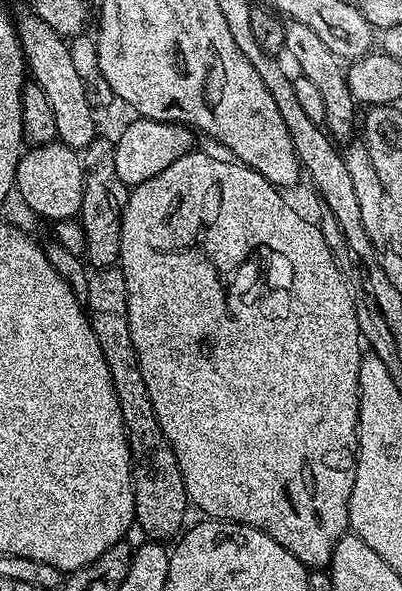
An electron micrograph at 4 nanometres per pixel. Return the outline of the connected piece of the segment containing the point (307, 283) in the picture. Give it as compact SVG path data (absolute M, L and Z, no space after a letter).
M191 150L187 156L176 158L176 162L172 162L168 170L160 170L156 178L133 185L124 210L118 259L128 282L128 322L140 374L144 374L144 386L148 386L156 422L160 422L160 430L164 430L164 438L168 438L176 454L189 503L206 512L202 514L207 517L246 524L267 532L307 569L322 570L329 565L336 542L347 535L352 486L359 461L358 375L364 341L357 328L353 296L317 223L305 220L282 197L285 195L279 189L247 164L230 158L221 160L218 156L198 151Z

